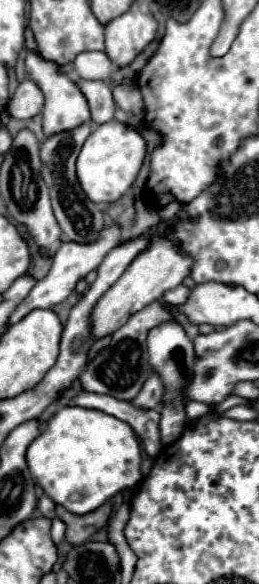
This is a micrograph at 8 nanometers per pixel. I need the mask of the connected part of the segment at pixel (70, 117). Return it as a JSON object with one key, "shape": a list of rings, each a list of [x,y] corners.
{"shape":[[[28,50],[24,64],[26,64],[26,72],[40,86],[40,90],[44,92],[44,98],[46,98],[46,104],[44,104],[44,110],[42,110],[42,118],[44,118],[42,126],[44,126],[46,136],[52,136],[52,132],[62,132],[62,130],[68,130],[68,128],[76,128],[82,122],[90,120],[90,108],[88,108],[86,96],[82,94],[78,84],[74,84],[68,78],[68,74],[64,74],[60,70],[60,64],[56,64],[52,60],[46,60],[44,56],[40,56],[38,50]]]}

